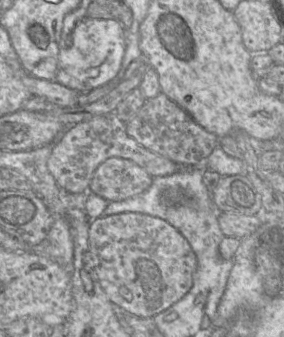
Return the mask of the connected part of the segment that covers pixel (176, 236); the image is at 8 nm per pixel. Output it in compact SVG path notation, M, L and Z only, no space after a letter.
M126 212L100 216L89 227L91 267L112 304L141 318L153 318L191 289L197 257L187 239L167 221Z

